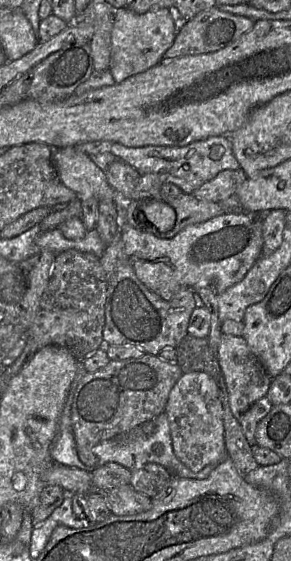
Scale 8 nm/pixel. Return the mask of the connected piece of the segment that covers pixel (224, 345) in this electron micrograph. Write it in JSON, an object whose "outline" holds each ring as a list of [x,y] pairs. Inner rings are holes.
{"outline":[[[222,334],[216,356],[227,388],[231,412],[239,420],[256,401],[267,396],[272,378],[243,337]]]}

